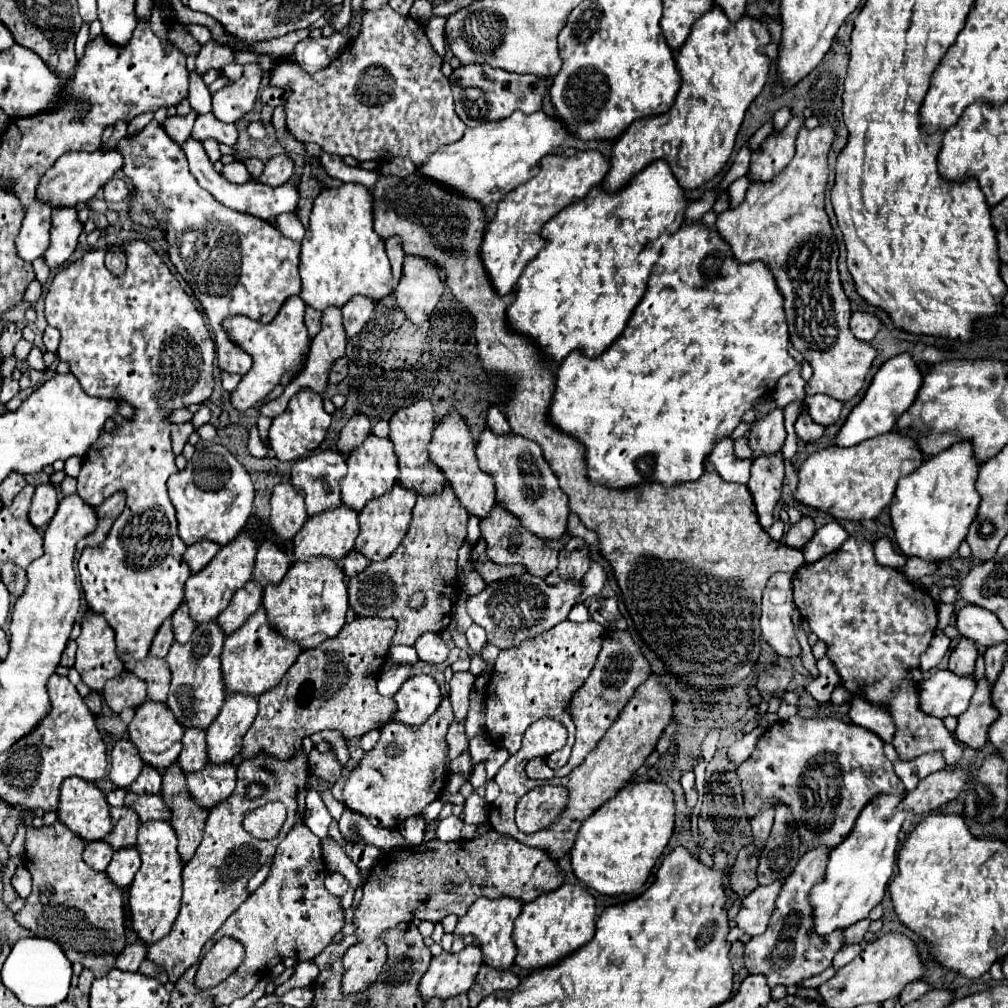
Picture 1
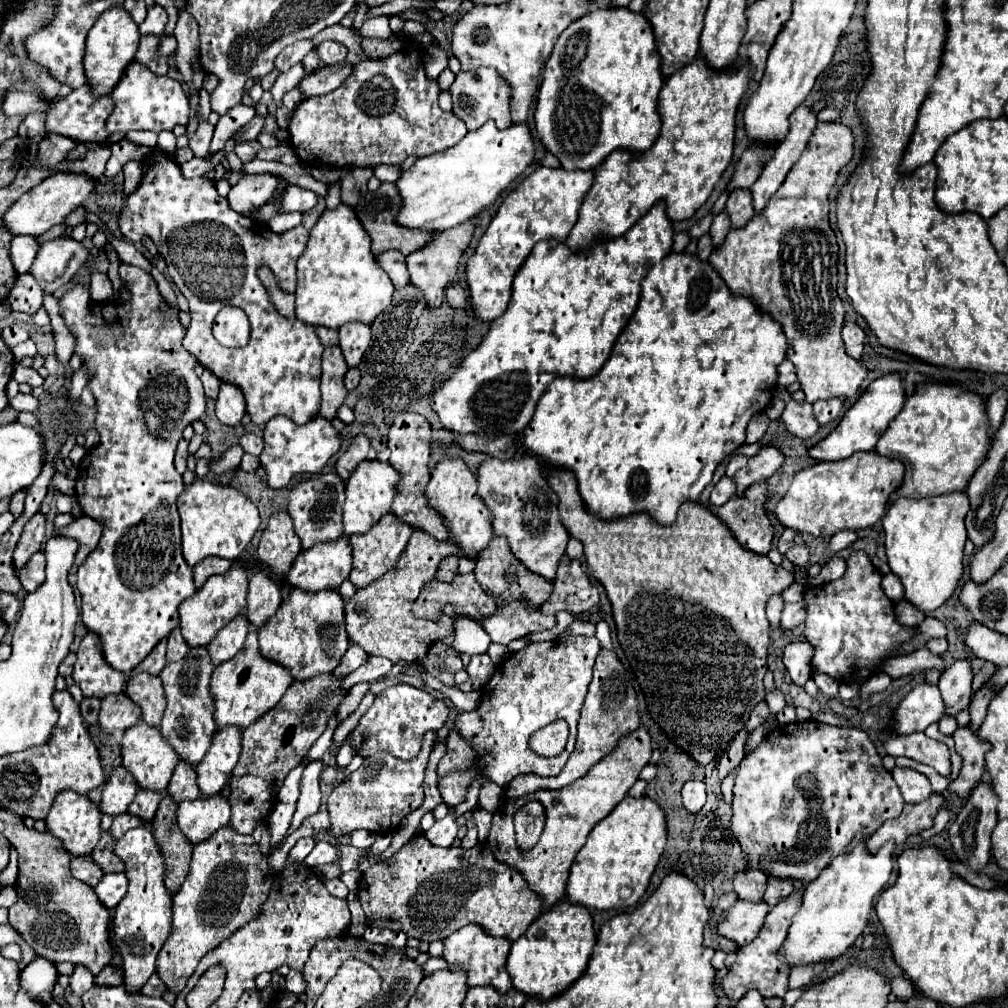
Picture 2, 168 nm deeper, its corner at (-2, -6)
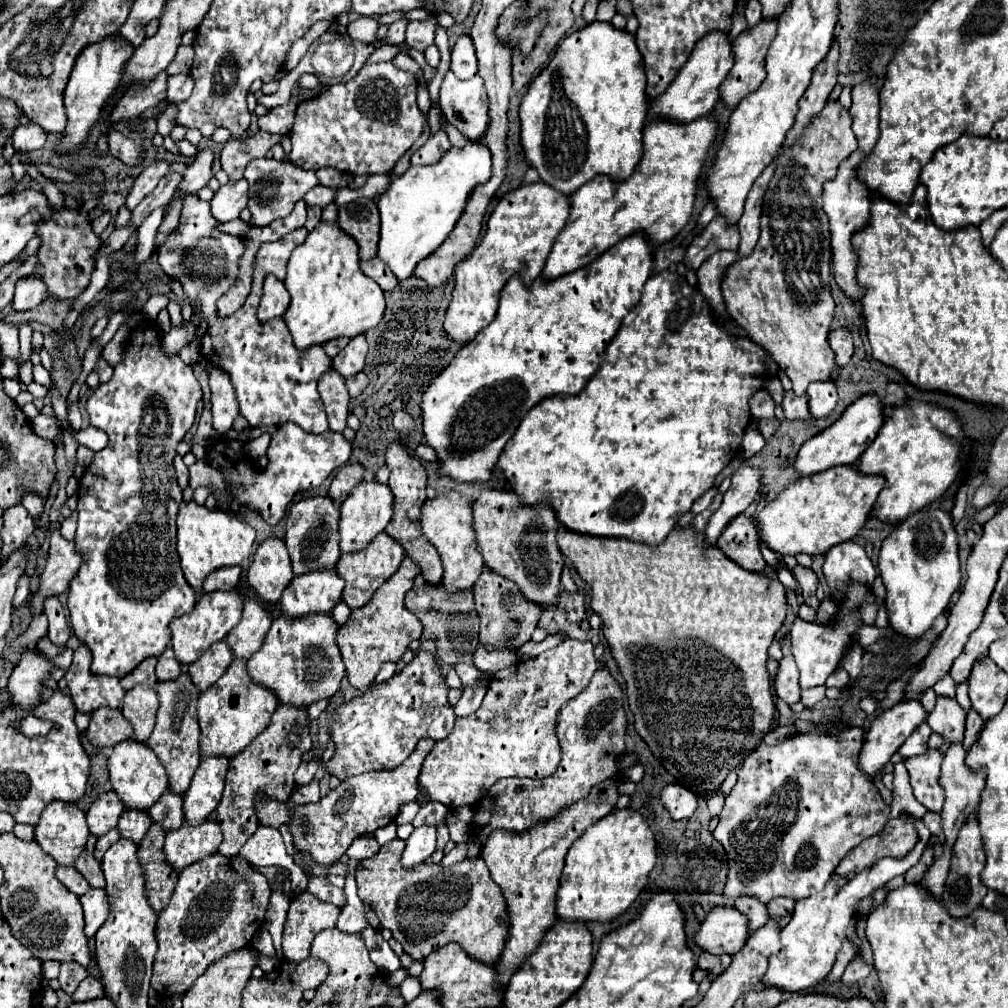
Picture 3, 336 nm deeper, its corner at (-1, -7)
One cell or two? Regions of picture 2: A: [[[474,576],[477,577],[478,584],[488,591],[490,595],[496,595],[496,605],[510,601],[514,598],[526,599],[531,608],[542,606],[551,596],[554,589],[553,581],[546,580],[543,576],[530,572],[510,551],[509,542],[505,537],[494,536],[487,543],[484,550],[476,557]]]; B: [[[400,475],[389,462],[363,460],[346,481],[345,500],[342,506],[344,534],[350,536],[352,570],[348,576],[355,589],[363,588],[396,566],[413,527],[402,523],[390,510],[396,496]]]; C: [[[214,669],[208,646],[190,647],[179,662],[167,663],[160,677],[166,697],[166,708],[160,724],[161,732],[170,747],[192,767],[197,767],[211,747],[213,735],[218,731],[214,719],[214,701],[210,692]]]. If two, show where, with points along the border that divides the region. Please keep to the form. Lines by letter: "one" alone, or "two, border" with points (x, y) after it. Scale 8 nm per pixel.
A: one
B: two, border (389, 512), (385, 513), (366, 531), (350, 537)
C: one

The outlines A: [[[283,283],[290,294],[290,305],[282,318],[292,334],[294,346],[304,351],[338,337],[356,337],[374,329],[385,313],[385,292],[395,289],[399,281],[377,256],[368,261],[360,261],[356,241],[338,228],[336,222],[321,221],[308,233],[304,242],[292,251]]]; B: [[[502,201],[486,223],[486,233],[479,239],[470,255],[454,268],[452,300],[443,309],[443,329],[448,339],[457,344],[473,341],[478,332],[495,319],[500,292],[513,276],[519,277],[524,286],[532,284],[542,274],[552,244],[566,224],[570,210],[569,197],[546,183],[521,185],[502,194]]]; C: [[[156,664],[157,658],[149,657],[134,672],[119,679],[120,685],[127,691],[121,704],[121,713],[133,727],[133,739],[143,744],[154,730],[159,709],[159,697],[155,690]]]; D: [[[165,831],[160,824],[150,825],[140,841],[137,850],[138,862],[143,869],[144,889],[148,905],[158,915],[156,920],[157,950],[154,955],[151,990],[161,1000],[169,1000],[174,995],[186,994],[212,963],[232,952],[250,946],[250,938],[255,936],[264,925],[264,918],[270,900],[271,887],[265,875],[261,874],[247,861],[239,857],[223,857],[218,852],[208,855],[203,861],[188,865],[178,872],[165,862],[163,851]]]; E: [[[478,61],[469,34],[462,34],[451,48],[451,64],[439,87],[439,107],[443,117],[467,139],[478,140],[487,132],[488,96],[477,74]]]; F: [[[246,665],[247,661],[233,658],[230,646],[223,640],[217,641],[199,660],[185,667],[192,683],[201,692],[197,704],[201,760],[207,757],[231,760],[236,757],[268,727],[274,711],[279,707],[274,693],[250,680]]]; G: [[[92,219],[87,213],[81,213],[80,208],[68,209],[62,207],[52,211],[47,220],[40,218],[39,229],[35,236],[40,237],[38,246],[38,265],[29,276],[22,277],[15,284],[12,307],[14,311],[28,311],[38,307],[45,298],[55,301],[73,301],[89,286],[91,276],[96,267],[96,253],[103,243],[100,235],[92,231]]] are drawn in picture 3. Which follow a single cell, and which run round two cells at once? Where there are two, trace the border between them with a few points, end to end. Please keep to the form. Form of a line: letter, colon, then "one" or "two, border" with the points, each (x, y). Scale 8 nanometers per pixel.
A: two, border (361, 261), (359, 268), (384, 292)
B: one
C: two, border (154, 688), (143, 684), (136, 684), (127, 692)
D: two, border (179, 872), (169, 901), (164, 908), (156, 913)
E: two, border (449, 70), (462, 79), (467, 79), (476, 74)
F: two, border (234, 659), (220, 676), (201, 692)
G: two, border (32, 275), (37, 275), (45, 285), (45, 295), (47, 297)

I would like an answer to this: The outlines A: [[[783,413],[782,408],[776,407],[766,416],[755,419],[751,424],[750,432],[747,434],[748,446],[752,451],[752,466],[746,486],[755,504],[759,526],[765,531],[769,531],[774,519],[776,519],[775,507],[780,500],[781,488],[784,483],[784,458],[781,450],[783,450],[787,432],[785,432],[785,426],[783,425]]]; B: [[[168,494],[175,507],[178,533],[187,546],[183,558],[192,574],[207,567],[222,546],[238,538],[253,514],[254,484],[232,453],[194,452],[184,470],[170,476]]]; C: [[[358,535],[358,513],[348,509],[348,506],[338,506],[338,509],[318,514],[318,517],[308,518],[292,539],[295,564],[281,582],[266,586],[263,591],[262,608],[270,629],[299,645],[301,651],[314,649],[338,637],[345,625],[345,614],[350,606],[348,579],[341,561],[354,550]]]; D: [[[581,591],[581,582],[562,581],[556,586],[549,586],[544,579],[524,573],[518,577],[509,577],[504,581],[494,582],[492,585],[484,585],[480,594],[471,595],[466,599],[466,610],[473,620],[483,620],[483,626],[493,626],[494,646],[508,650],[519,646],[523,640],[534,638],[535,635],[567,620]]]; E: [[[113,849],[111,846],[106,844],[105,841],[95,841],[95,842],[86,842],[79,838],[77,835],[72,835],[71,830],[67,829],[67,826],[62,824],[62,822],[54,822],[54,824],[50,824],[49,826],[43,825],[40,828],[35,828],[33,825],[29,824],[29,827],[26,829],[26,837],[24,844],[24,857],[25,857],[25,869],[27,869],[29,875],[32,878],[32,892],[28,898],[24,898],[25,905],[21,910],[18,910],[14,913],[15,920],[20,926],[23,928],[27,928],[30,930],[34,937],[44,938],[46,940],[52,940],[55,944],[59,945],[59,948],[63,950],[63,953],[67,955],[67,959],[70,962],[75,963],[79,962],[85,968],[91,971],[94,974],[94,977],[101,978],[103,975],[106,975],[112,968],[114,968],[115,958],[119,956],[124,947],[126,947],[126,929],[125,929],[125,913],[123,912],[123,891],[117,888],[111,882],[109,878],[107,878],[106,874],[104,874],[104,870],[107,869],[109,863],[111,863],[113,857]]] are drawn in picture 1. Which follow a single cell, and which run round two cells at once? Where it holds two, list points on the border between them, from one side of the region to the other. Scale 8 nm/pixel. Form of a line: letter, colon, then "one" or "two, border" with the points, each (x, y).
A: two, border (780, 453), (759, 456), (752, 460)
B: two, border (187, 546), (200, 540), (210, 540), (221, 546)
C: two, border (296, 562), (307, 561), (314, 556), (323, 556), (340, 562)
D: one
E: two, border (86, 843), (82, 849), (82, 859), (93, 869), (103, 872)

